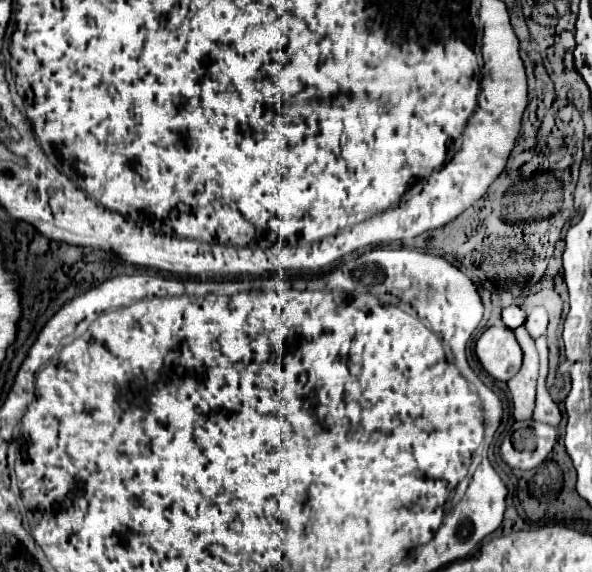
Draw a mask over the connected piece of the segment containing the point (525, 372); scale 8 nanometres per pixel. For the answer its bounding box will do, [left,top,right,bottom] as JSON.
[508,325,538,421]

